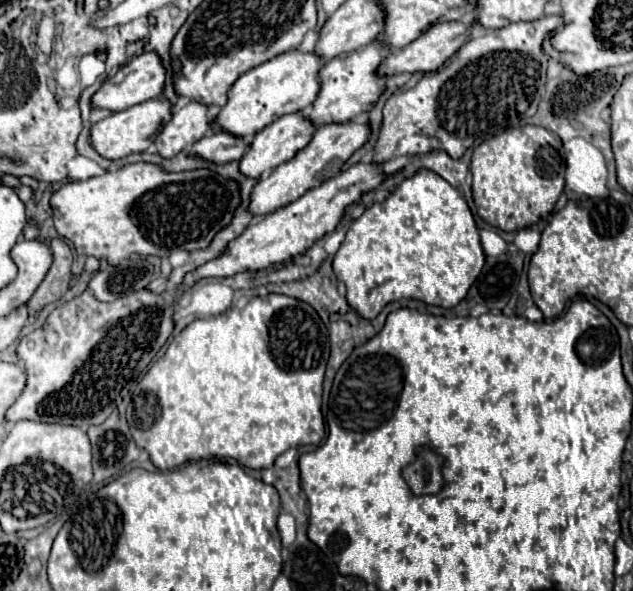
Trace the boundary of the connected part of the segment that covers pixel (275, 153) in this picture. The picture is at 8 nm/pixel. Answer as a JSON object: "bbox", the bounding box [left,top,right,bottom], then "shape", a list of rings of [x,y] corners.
{"bbox":[239,113,313,181],"shape":[[[301,113],[283,115],[275,123],[271,123],[269,127],[265,127],[263,131],[259,131],[253,137],[253,141],[247,147],[247,153],[239,161],[239,171],[245,177],[251,177],[251,179],[259,181],[261,177],[267,177],[281,163],[293,159],[295,153],[301,151],[311,141],[311,135],[313,135],[313,125],[309,123],[309,119],[305,115],[301,115]]]}

